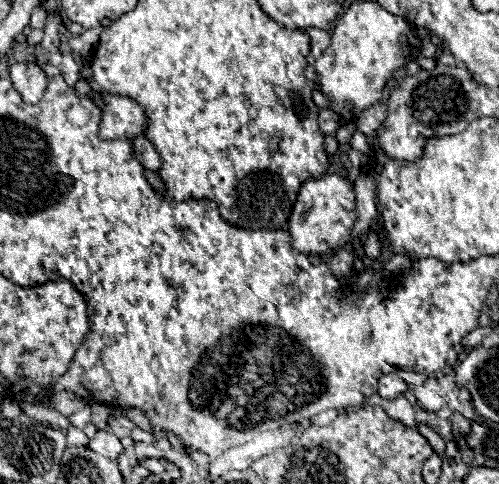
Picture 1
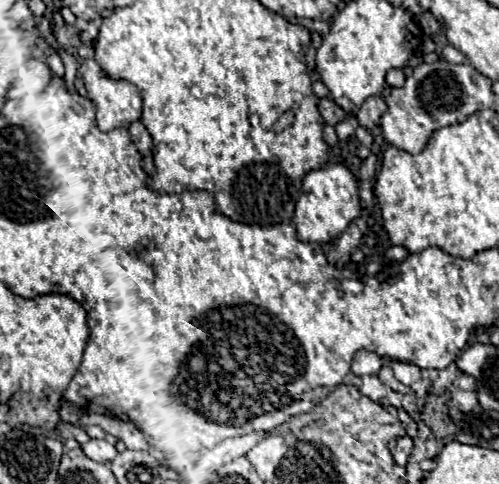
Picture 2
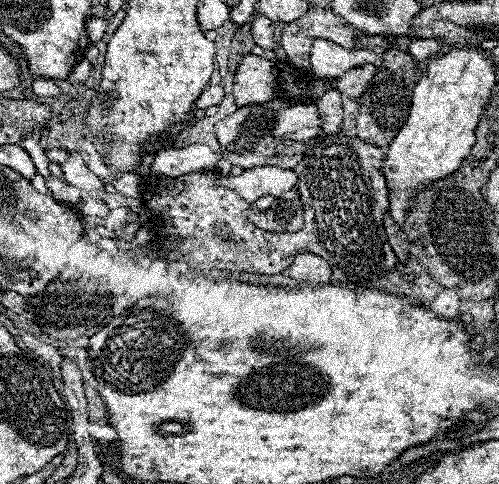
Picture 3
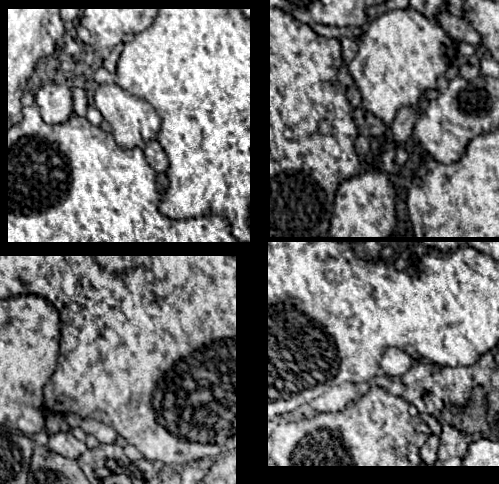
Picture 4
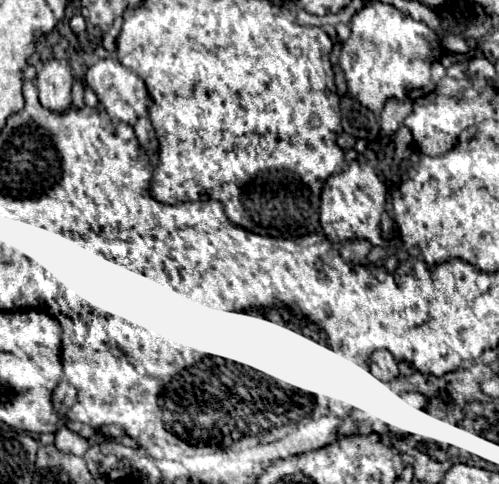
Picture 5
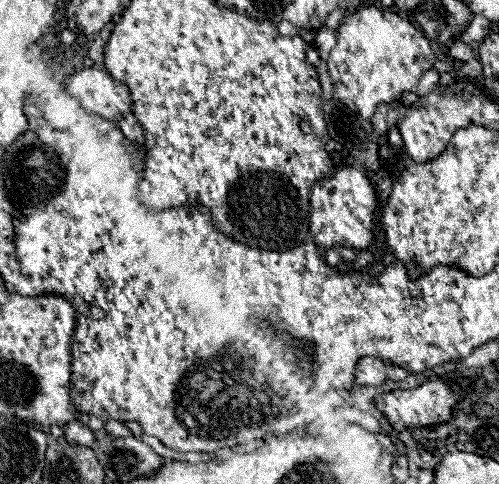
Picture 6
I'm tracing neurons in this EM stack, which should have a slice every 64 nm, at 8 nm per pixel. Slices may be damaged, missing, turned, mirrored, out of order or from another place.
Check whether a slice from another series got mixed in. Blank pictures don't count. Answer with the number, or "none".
3

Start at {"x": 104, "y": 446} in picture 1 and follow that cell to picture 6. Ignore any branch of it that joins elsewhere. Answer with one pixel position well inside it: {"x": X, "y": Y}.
{"x": 75, "y": 432}

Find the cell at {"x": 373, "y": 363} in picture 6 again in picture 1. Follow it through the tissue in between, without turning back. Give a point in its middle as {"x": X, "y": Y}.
{"x": 392, "y": 386}

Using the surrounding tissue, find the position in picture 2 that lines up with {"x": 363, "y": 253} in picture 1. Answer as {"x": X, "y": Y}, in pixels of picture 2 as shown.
{"x": 364, "y": 244}

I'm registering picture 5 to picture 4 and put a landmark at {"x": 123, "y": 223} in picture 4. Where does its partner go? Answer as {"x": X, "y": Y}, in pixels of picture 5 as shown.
{"x": 118, "y": 207}

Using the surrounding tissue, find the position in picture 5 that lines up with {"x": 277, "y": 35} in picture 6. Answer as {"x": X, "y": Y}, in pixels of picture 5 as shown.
{"x": 291, "y": 24}

